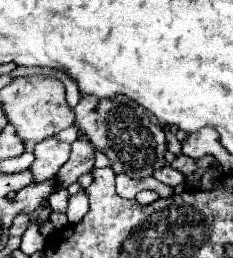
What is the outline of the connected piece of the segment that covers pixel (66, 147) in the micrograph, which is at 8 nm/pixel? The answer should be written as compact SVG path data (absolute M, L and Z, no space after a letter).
M55 136L41 140L35 146L35 162L31 166L31 172L35 176L35 182L49 180L57 174L57 170L69 160L71 144L57 140Z

